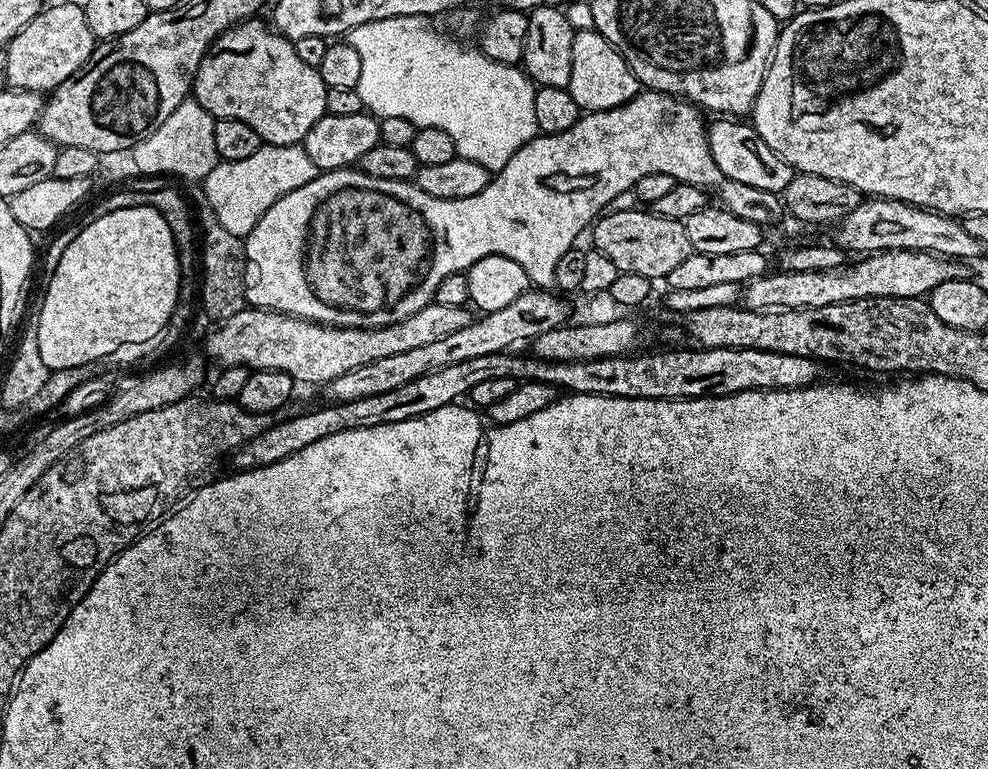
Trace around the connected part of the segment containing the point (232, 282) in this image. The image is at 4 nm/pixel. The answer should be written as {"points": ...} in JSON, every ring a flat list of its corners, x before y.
{"points":[[206,202,201,203,200,212,198,208,198,224,202,229,202,279,198,284,198,300,201,305,204,303,204,312,210,319,216,320,215,322,223,322,234,318,234,314,238,314,246,306,244,298,244,266,246,263,244,240,230,234,230,230,226,230,226,226,222,226,222,222,218,222,214,210]]}

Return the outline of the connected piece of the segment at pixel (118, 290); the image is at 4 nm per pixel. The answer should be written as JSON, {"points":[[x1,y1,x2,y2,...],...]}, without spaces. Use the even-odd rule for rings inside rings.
{"points":[[132,206,130,209,114,210,113,213,102,214,96,219,89,219,89,224,81,227,73,241,63,248,56,260,56,269,48,280,48,289,44,292,44,301,38,304,40,319,38,321,38,347,42,359,51,371,62,370,64,365,78,364,83,360,99,356,101,353,112,351,116,345,125,341,144,340,144,337,152,336,160,325,169,327,172,312,176,308,176,302,180,298,180,278,182,269,180,267,180,254,176,250,174,234,161,212,152,209,151,206]]}

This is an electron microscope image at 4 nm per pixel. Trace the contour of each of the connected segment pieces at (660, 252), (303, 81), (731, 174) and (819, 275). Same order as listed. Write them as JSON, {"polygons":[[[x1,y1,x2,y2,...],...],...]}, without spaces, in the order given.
{"polygons":[[[637,206,621,212,605,211,591,225,590,236,595,251,606,254,614,266,618,266,620,273,645,275,653,282,663,281,692,253,690,238,686,238,684,220,671,220,670,217,660,217,651,210]],[[253,18,242,20,233,28,226,29,217,38,214,50,209,51,198,66,190,92,196,103,216,120,238,118,238,122,254,126,264,144,300,144,306,134,310,134,314,122,326,115,326,94,329,88,322,82,319,68,306,66,306,62,298,58,295,43,280,35,275,27,265,24,260,18]],[[736,118,717,120,720,121,708,128,708,145,710,154,714,154,714,162,718,166,721,177,746,186,754,186,769,194,783,193,794,175,792,165,787,164,774,150,770,150,766,142,762,142,762,138,751,123,741,122]],[[895,248,889,252,873,252,853,259,842,268,821,272,769,271,743,287,742,304,751,309,779,310,824,307,854,299,924,298,934,290,934,286,942,286,942,282,969,279,968,268,965,261,949,260,933,252]]]}

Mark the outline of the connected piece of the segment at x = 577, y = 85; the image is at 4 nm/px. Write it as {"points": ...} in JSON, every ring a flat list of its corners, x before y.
{"points":[[577,31,574,38,574,62,570,68,567,89,584,112,601,112,622,106,635,98,642,85,622,54,601,32]]}

